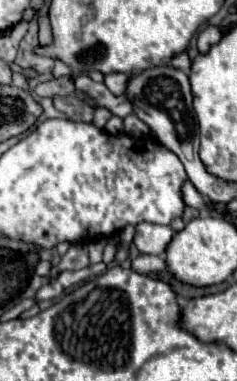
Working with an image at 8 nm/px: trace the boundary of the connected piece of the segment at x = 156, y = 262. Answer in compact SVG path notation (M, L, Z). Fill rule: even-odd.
M138 255L132 259L132 269L138 273L160 273L166 269L166 263L156 255Z

